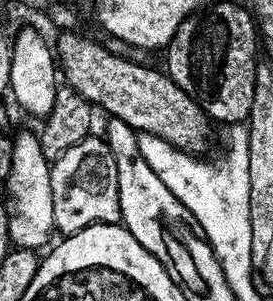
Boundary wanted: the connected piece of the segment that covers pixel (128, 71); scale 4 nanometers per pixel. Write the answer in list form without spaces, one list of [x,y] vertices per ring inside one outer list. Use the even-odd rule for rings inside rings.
[[[62,32],[57,35],[56,61],[65,85],[80,92],[80,96],[99,111],[107,110],[105,113],[109,117],[124,120],[124,124],[133,130],[160,136],[177,150],[198,152],[210,134],[212,122],[198,107],[197,100],[177,86],[165,69],[153,70],[150,66],[129,62],[78,33]]]

